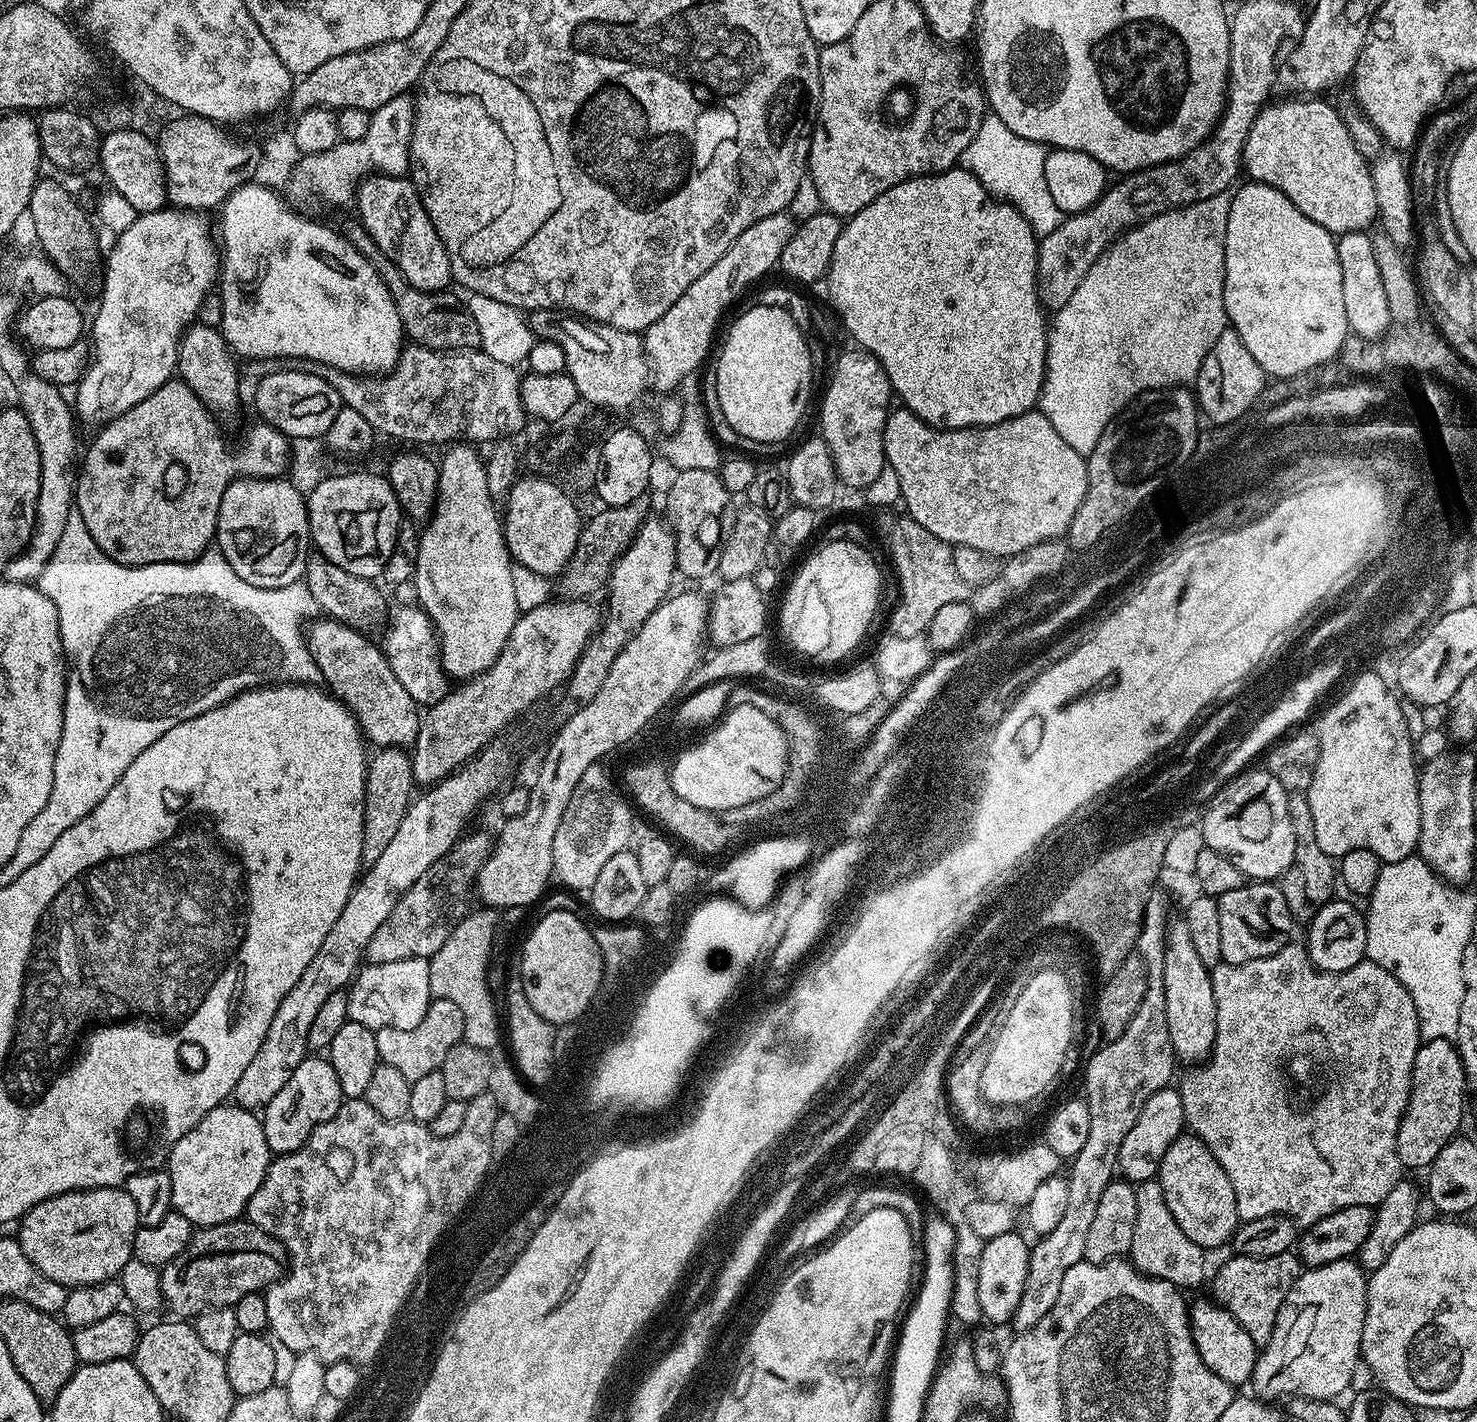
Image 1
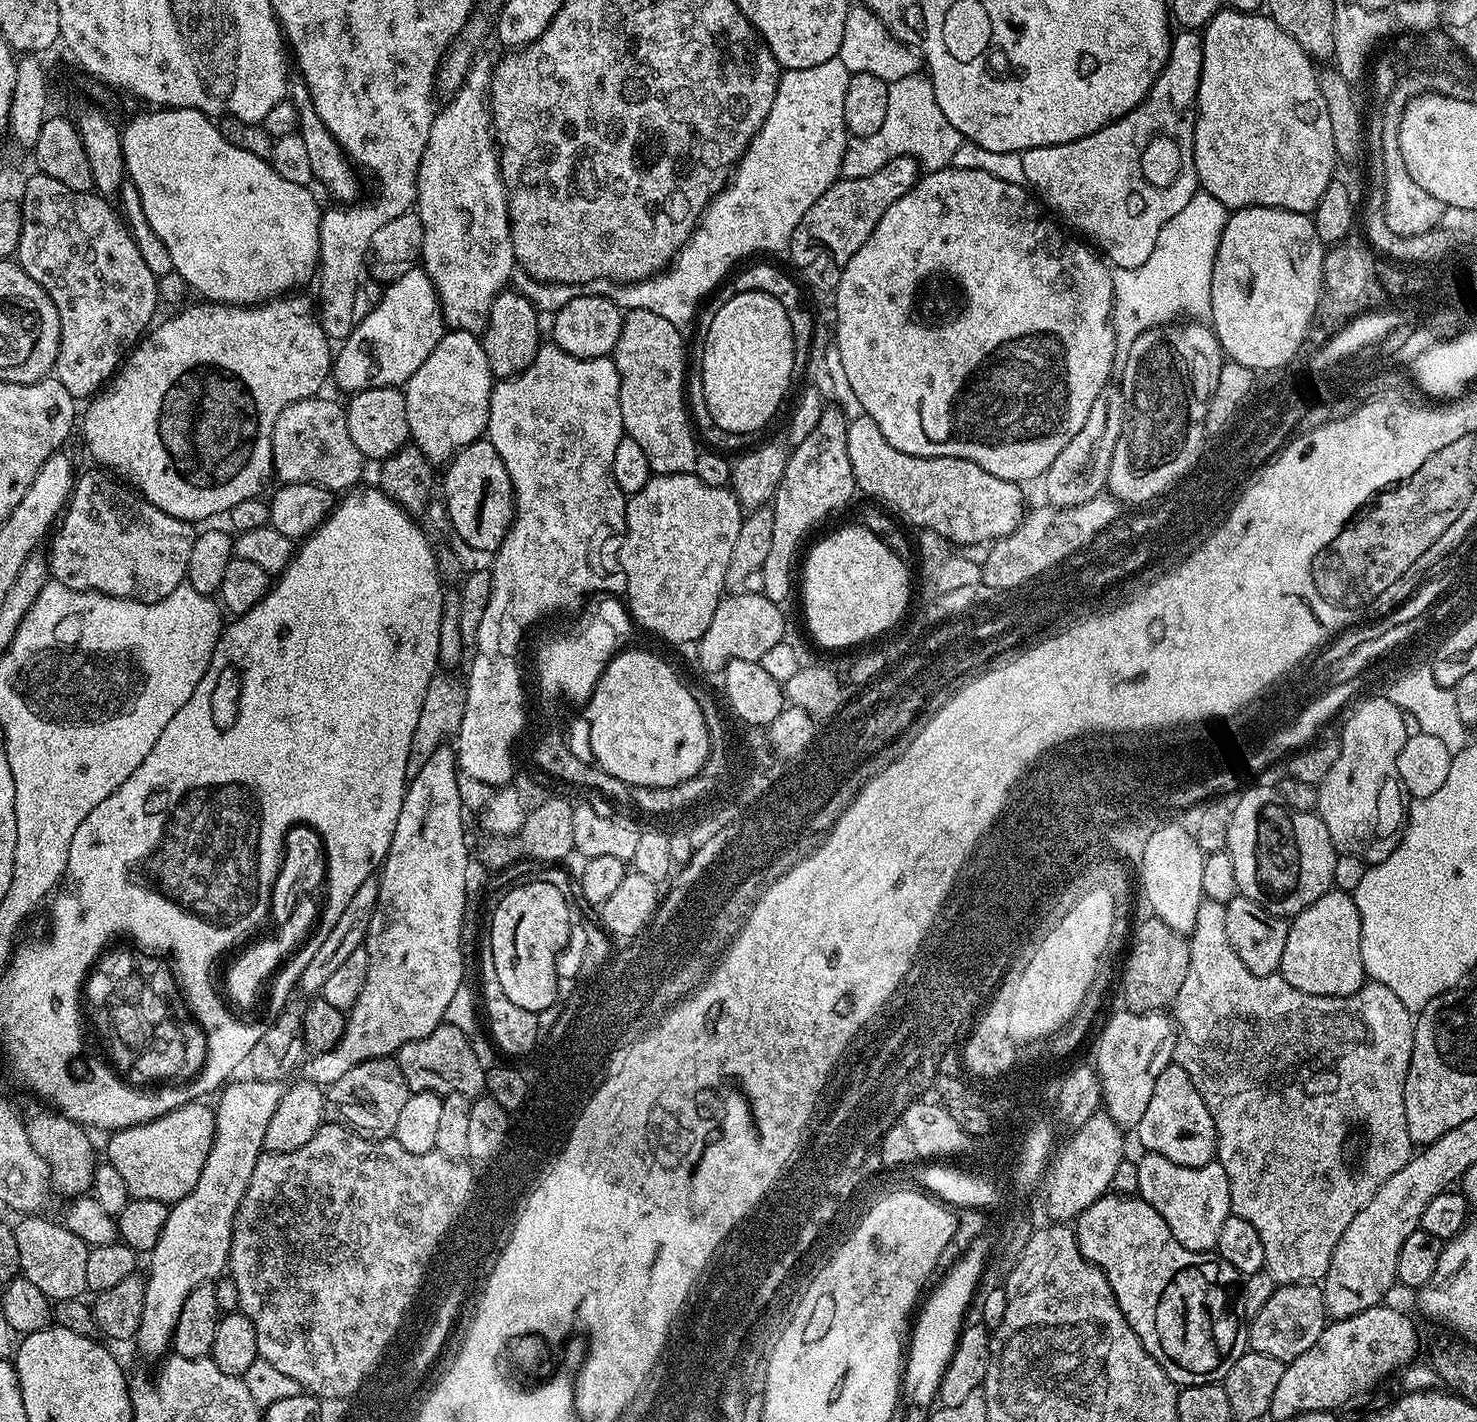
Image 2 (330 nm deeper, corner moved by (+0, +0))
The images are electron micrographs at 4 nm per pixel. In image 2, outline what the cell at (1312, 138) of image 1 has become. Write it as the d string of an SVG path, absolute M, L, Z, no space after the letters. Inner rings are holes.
M1225 6L1202 30L1202 74L1196 95L1196 125L1194 126L1194 166L1199 187L1209 192L1229 210L1237 208L1281 208L1291 212L1311 214L1316 211L1326 186L1337 175L1334 138L1330 131L1330 114L1326 114L1326 102L1322 102L1322 90L1318 90L1318 68L1313 58L1304 52L1302 46L1290 33L1282 30L1272 17L1255 12L1238 12Z

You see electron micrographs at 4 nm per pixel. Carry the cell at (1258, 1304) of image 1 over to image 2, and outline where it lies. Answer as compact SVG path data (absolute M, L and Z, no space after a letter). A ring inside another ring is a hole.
M1319 1283L1281 1284L1270 1294L1266 1306L1251 1316L1247 1325L1248 1348L1287 1362L1298 1358L1298 1354L1306 1354L1306 1350L1318 1342L1325 1323L1324 1293Z

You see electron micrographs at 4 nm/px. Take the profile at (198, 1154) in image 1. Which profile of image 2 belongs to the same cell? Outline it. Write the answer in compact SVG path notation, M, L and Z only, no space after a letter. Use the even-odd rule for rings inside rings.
M204 1102L183 1104L145 1124L119 1128L108 1139L107 1163L118 1170L131 1199L154 1198L154 1202L177 1204L198 1182L202 1166L214 1142L216 1114Z

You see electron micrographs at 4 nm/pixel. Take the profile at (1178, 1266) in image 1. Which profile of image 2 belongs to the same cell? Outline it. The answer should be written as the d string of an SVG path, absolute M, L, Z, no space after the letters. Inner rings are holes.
M1145 1151L1143 1155L1135 1161L1140 1199L1162 1214L1166 1226L1170 1226L1170 1234L1174 1234L1174 1238L1178 1238L1186 1250L1213 1251L1218 1234L1222 1234L1222 1224L1232 1215L1230 1182L1226 1178L1226 1170L1222 1170L1218 1162L1195 1168L1178 1166L1178 1162L1162 1158L1162 1154Z

